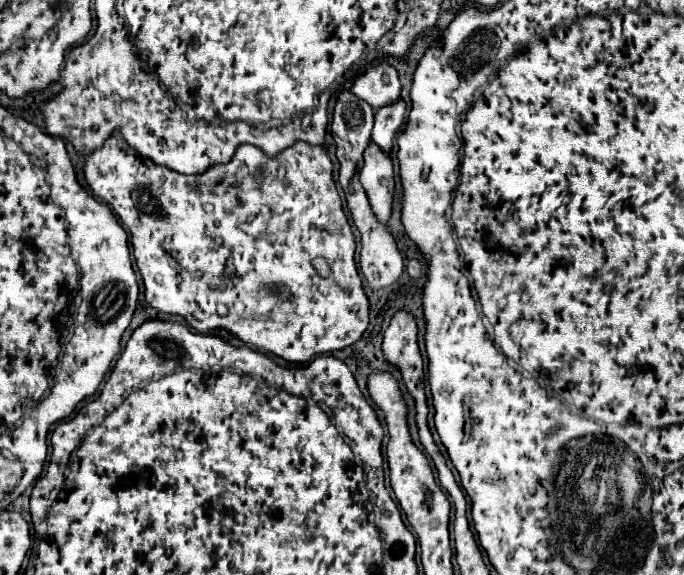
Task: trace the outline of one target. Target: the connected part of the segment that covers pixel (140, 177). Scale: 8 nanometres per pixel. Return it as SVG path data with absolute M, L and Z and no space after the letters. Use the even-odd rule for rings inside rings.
M118 128L106 138L106 142L102 144L102 148L96 148L92 154L88 154L90 158L86 160L84 166L84 176L88 186L92 188L92 194L98 196L102 202L106 202L112 212L120 218L122 226L130 232L130 242L132 242L132 250L134 250L134 258L138 264L138 270L142 274L144 280L144 298L146 302L164 314L174 314L174 316L182 316L196 332L206 334L212 330L228 330L232 336L236 336L238 340L242 340L244 344L252 344L268 354L274 354L286 362L308 362L318 354L328 354L328 352L336 352L342 350L350 344L354 344L364 330L368 328L368 296L362 288L362 280L358 276L356 270L356 262L354 262L354 250L356 250L356 240L352 234L352 228L348 224L348 218L342 210L342 200L338 196L336 184L333 178L333 164L326 154L326 150L322 146L310 146L306 142L296 142L290 148L282 150L282 154L270 158L266 156L260 148L254 148L252 144L240 144L234 152L234 156L230 158L230 162L226 164L212 164L206 172L202 174L178 174L166 166L158 166L152 160L146 160L144 156L140 156L130 144L126 144L126 140L122 138L122 134L118 132ZM314 258L326 258L328 266L330 266L330 276L322 278L316 268L312 266Z

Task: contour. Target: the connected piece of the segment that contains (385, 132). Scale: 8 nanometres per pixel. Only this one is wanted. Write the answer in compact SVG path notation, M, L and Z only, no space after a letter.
M398 98L394 104L388 104L386 108L380 108L374 114L374 128L372 128L372 140L386 152L392 150L396 134L404 126L404 114L406 104L402 98Z

